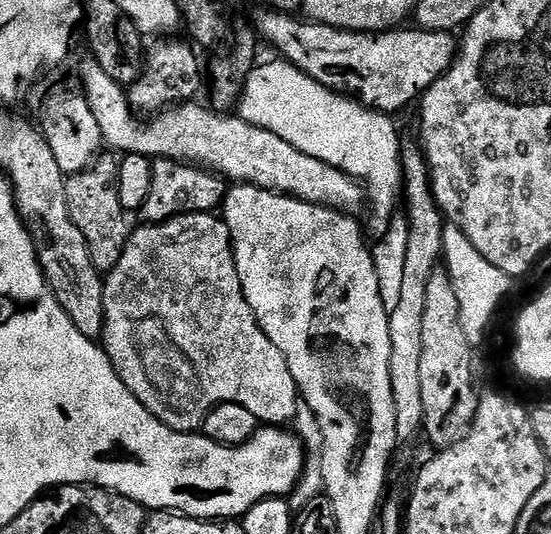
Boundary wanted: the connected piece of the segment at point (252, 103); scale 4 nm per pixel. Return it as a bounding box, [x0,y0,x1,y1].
[239,60,409,310]

